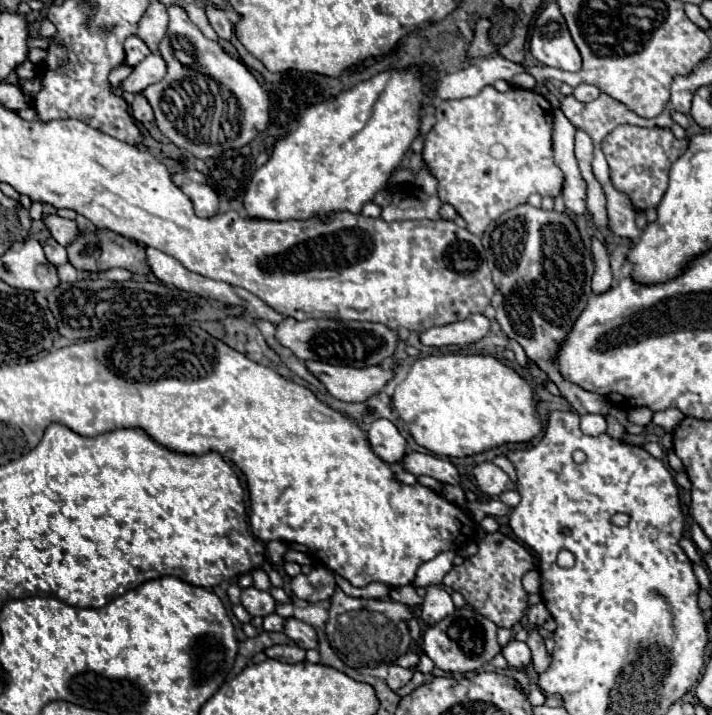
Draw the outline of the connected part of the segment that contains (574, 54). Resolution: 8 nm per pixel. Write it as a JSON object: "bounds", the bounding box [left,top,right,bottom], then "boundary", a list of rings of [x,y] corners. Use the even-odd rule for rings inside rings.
{"bounds":[531,3,581,71],"boundary":[[[547,3],[531,27],[531,53],[533,57],[549,67],[563,71],[579,71],[581,55],[569,37],[565,19],[557,3]]]}

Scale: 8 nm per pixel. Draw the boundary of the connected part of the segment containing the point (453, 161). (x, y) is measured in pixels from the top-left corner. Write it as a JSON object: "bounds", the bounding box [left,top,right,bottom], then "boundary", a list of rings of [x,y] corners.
{"bounds":[423,85,563,235],"boundary":[[[487,85],[483,87],[483,91],[475,97],[465,97],[465,99],[451,99],[451,101],[437,101],[435,103],[435,125],[433,129],[425,135],[425,143],[423,143],[423,163],[429,167],[429,171],[435,175],[437,179],[437,195],[443,203],[451,203],[457,213],[467,221],[467,229],[473,233],[473,235],[483,235],[487,225],[491,221],[495,221],[499,215],[503,215],[505,211],[517,207],[517,205],[523,205],[527,201],[527,197],[531,193],[539,193],[541,197],[557,197],[561,193],[561,187],[563,187],[563,173],[561,169],[555,165],[553,161],[553,147],[551,147],[551,131],[553,131],[553,107],[551,103],[537,91],[529,91],[529,89],[519,89],[519,87],[509,87],[509,91],[505,93],[499,93],[495,87]]]}

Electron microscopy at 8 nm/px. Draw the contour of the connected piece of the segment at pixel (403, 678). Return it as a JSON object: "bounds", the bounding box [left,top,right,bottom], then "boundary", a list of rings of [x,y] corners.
{"bounds":[387,665,413,691],"boundary":[[[391,665],[389,667],[389,675],[387,675],[387,685],[397,691],[399,687],[403,687],[405,683],[409,683],[409,679],[413,677],[413,671],[411,669],[403,669],[399,665]]]}

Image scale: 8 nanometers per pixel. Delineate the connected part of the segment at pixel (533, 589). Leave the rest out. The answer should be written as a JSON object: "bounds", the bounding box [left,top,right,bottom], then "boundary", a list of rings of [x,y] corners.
{"bounds":[522,570,540,594],"boundary":[[[536,570],[528,571],[522,578],[522,585],[528,594],[540,593],[540,574]]]}

